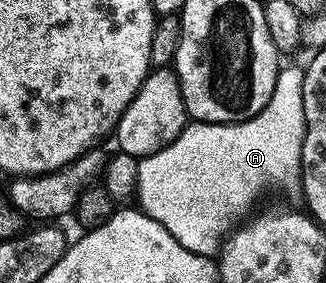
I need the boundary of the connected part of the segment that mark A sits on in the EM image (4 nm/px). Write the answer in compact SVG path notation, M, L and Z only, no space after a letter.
M285 64L283 68L281 68L280 74L276 77L274 95L270 95L270 103L266 103L266 107L262 107L262 111L258 111L258 115L254 115L249 121L235 121L232 125L211 125L205 121L189 123L184 126L184 129L178 135L178 139L174 139L174 143L170 143L165 149L158 151L154 155L139 158L140 166L138 167L138 183L136 184L139 208L158 223L162 223L162 227L166 227L166 231L170 231L170 235L174 235L174 239L178 239L178 243L182 243L182 247L186 247L190 251L194 251L203 257L215 258L217 254L220 253L229 234L245 220L243 217L251 211L252 204L254 204L267 189L293 188L295 190L297 186L299 186L300 160L302 159L302 143L304 142L304 108L302 107L303 82L304 69L301 68L301 66Z

